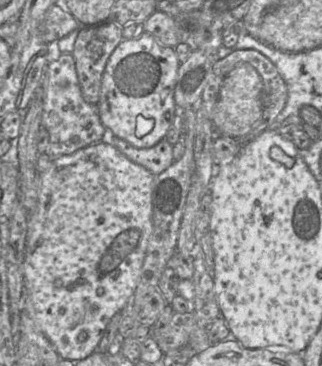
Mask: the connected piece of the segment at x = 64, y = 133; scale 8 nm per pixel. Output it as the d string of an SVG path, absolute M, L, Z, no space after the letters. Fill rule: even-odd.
M62 53L58 59L47 64L43 79L41 80L41 87L44 90L41 125L49 133L49 144L46 153L50 157L72 154L78 149L100 142L107 137L109 133L101 122L97 105L86 102L82 96L72 54Z

